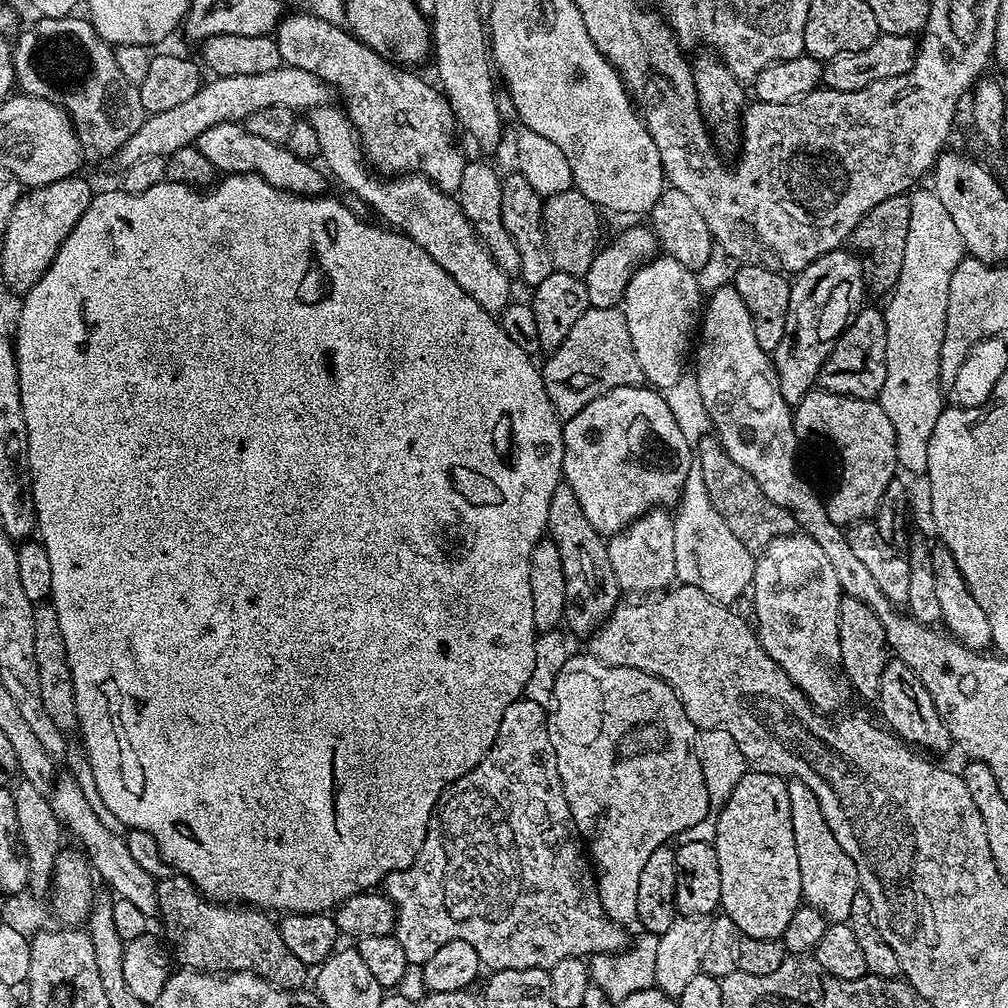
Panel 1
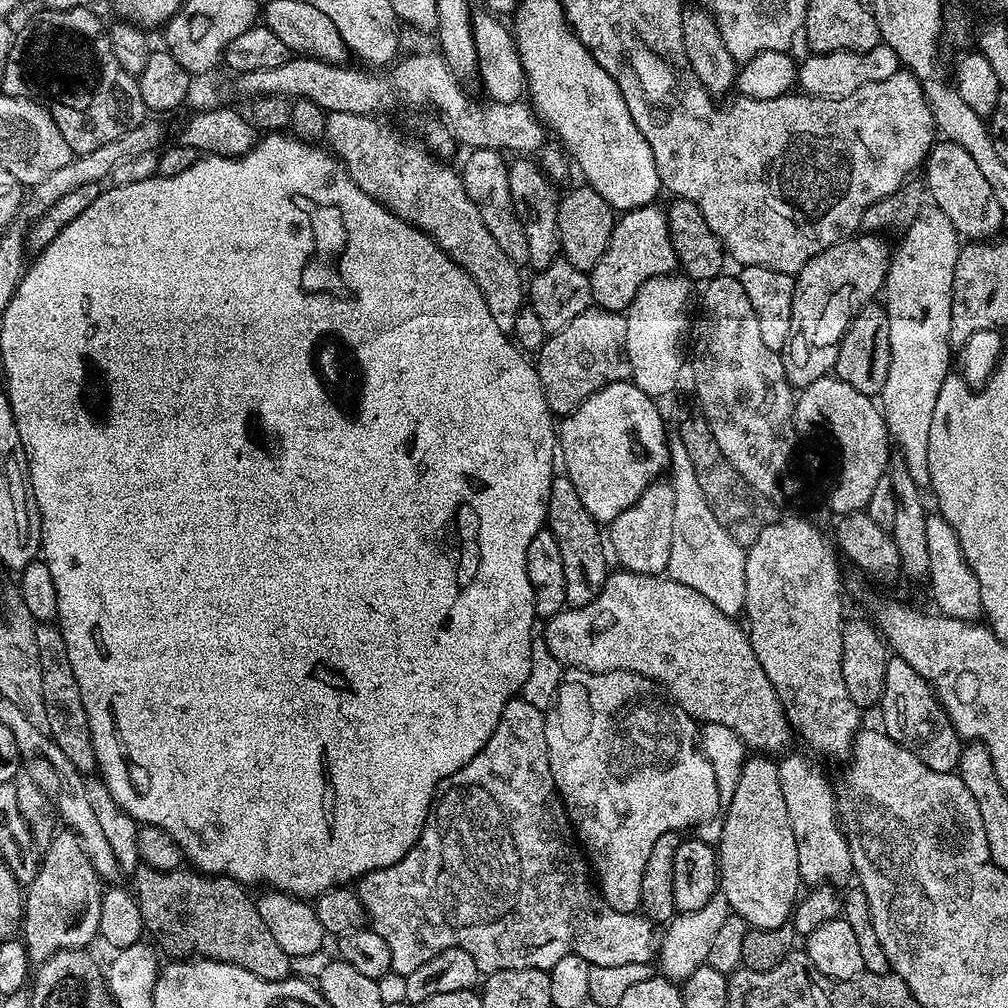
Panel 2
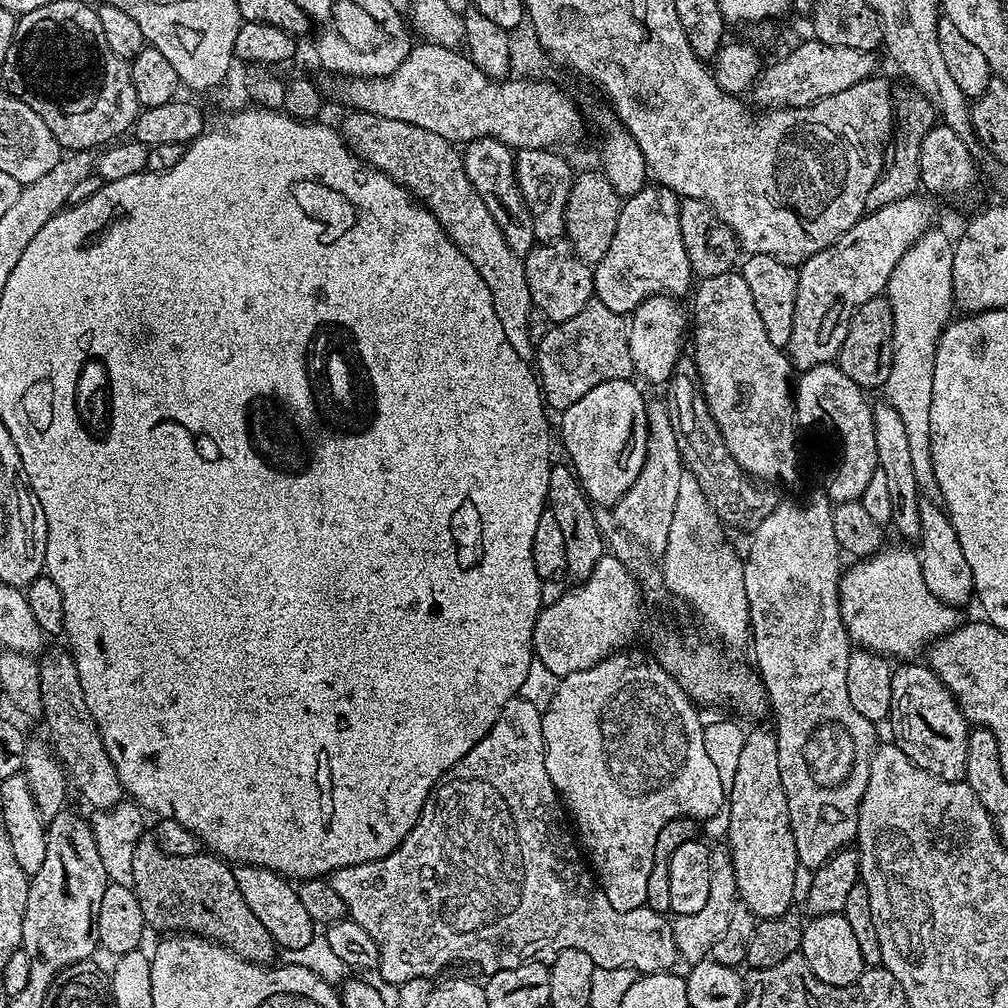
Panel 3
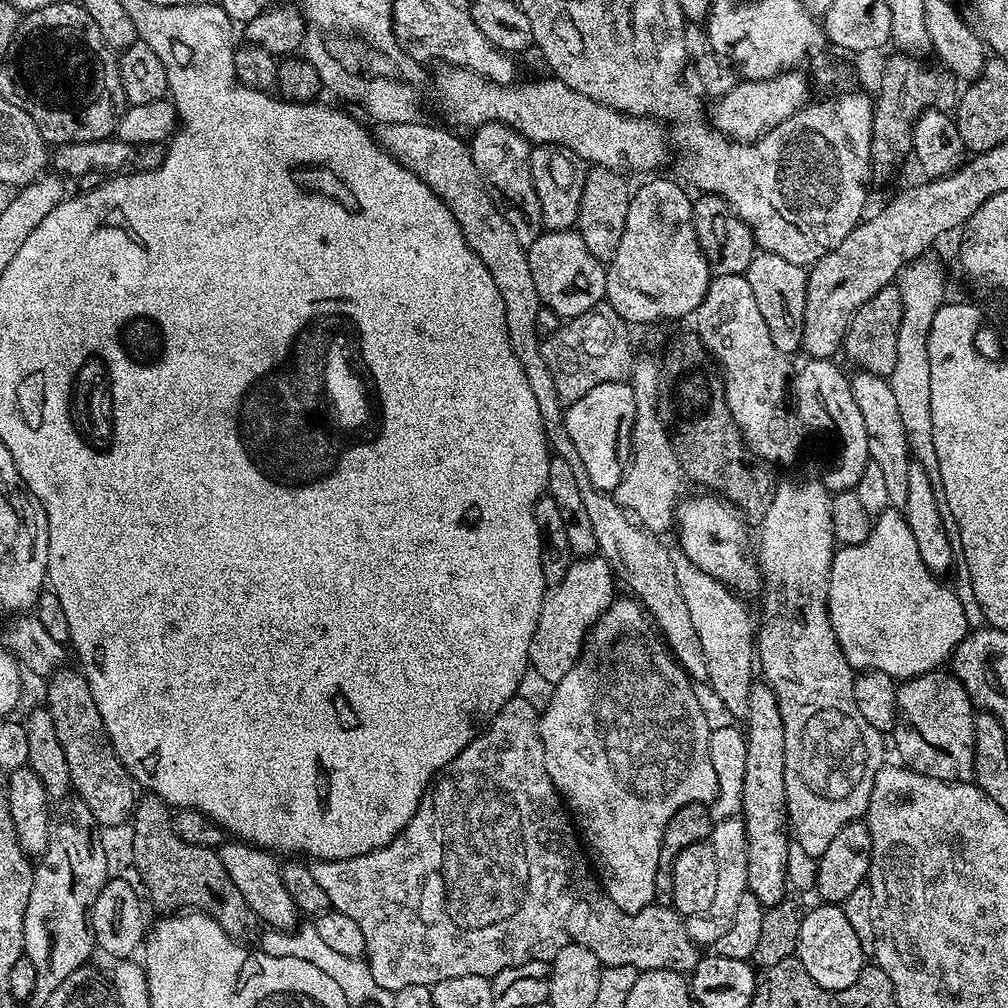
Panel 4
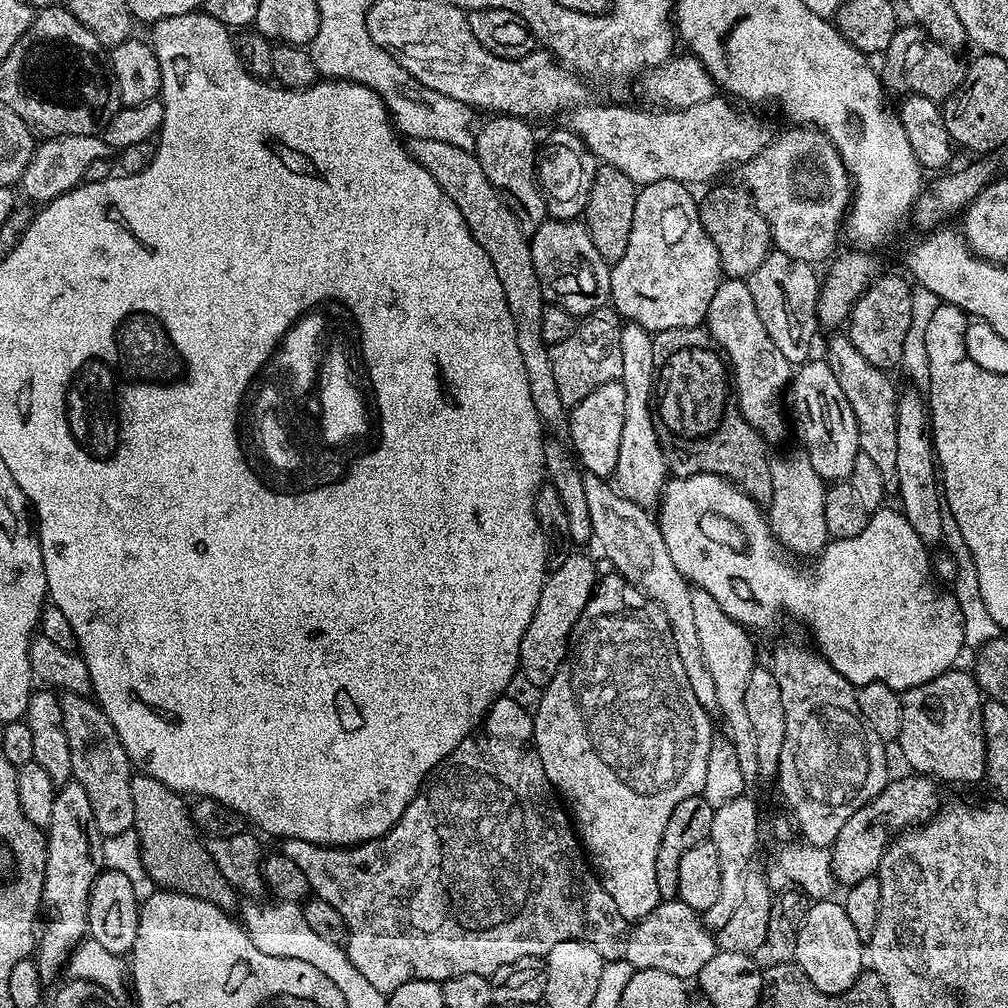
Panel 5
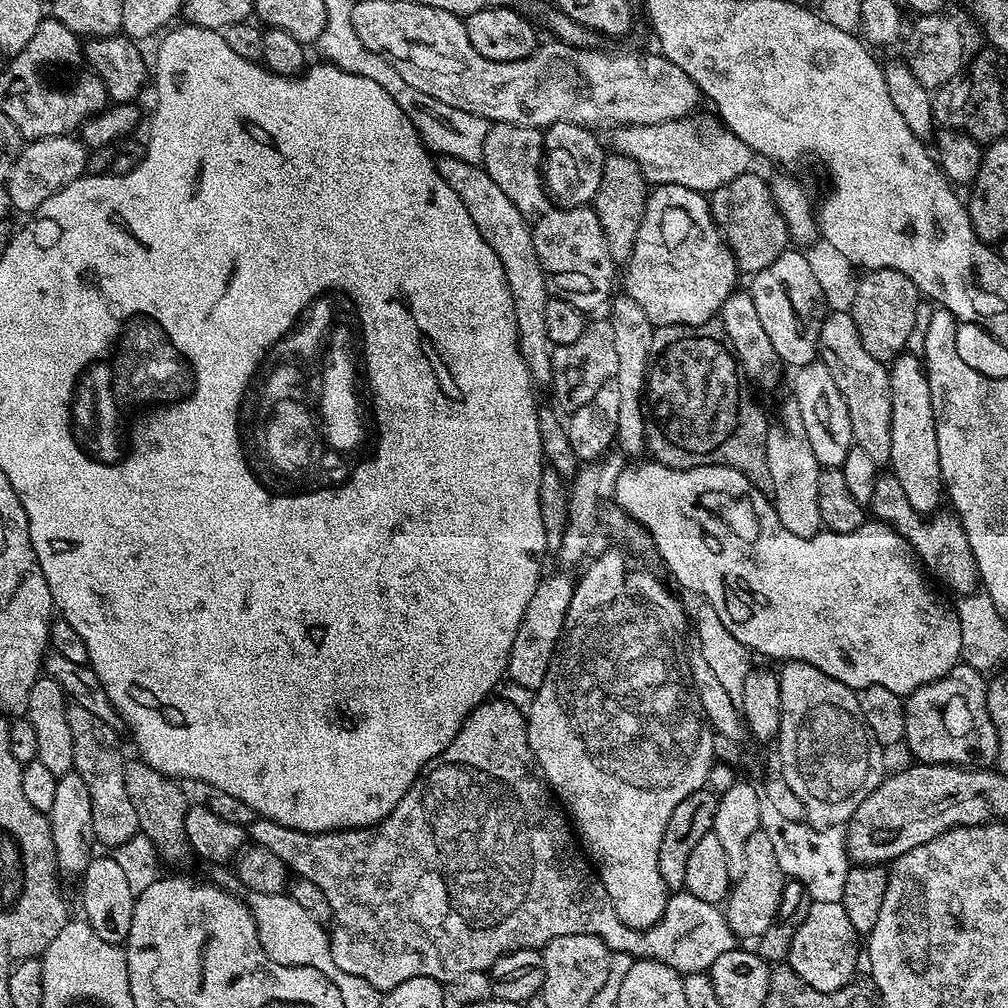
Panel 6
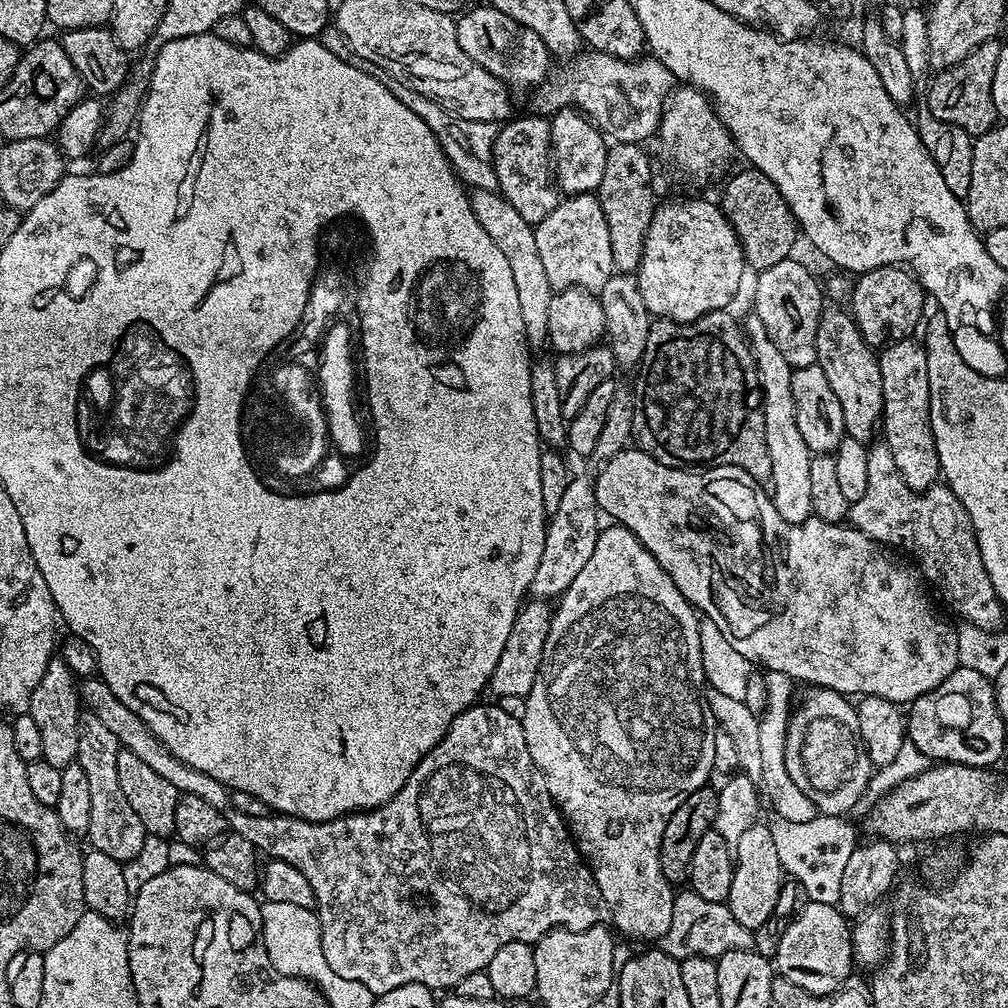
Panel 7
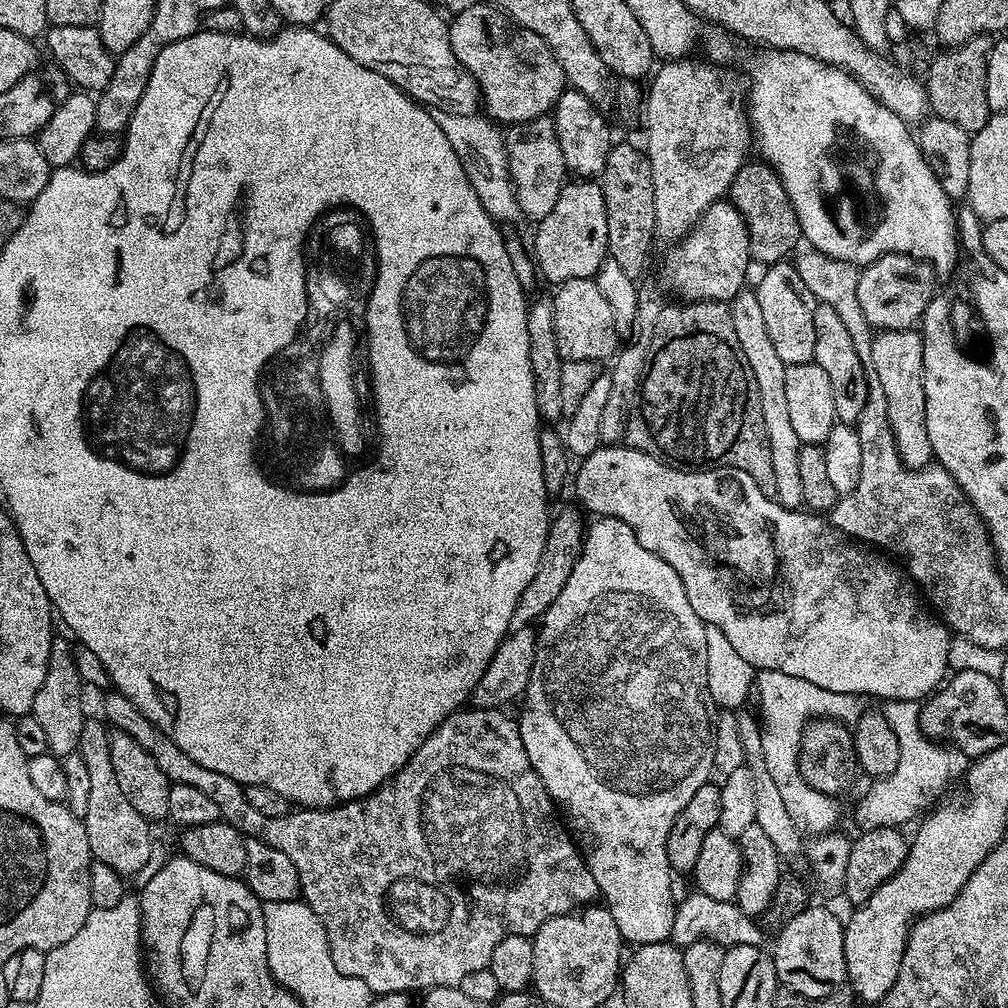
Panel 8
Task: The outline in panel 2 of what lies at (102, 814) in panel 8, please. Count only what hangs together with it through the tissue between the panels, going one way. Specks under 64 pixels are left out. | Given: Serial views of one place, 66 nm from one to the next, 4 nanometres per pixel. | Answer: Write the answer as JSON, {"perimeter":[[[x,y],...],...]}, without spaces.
{"perimeter":[[[40,622],[36,626],[38,663],[42,666],[42,703],[46,705],[46,732],[53,742],[85,774],[97,771],[94,742],[90,734],[90,722],[86,718],[86,706],[82,706],[82,694],[78,690],[78,678],[74,678],[74,666],[70,666],[70,654],[66,654],[66,642],[59,627],[52,622]]]}

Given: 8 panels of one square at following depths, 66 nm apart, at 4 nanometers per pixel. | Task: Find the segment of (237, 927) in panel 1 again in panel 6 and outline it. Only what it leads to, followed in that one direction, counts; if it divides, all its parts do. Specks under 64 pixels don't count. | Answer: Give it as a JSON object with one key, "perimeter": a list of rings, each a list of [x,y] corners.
{"perimeter":[[[139,758],[129,759],[124,765],[126,774],[126,794],[130,794],[130,802],[134,802],[134,811],[138,814],[140,832],[143,839],[153,848],[161,861],[180,860],[189,855],[190,849],[184,823],[190,807],[190,799],[179,788],[177,781],[171,776],[163,776]]]}

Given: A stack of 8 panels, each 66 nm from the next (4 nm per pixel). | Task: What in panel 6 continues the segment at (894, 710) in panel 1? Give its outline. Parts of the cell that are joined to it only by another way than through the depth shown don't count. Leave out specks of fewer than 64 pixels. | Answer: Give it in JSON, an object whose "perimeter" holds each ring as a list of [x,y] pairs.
{"perimeter":[[[961,662],[942,678],[909,692],[904,700],[906,730],[903,743],[908,744],[909,750],[916,755],[913,757],[922,764],[955,764],[958,768],[992,768],[998,754],[998,738],[994,730],[994,722],[990,722],[990,714],[986,710],[987,689],[982,672]]]}

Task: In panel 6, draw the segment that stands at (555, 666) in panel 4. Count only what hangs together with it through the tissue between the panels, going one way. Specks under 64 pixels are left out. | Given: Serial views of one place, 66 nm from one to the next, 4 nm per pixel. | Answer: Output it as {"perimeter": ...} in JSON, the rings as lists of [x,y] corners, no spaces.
{"perimeter":[[[545,575],[534,590],[534,598],[530,598],[530,606],[526,606],[526,614],[522,614],[518,634],[514,634],[514,646],[510,646],[508,655],[506,676],[518,687],[535,690],[546,678],[546,670],[550,666],[552,656],[556,653],[556,641],[564,631],[564,615],[572,601],[573,587],[573,577]]]}

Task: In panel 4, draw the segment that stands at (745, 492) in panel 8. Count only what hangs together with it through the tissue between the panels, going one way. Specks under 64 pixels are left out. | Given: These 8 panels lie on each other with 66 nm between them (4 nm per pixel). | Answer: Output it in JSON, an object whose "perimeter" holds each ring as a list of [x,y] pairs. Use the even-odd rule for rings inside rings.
{"perimeter":[[[700,494],[681,499],[676,505],[675,527],[680,527],[679,551],[684,553],[698,570],[721,580],[737,594],[759,593],[762,588],[757,557],[748,549],[748,528],[734,505],[715,494]],[[893,507],[887,508],[885,512],[875,517],[872,533],[868,535],[861,544],[846,544],[837,547],[832,558],[832,581],[828,587],[828,613],[830,614],[830,622],[834,634],[840,643],[840,649],[844,651],[844,657],[848,665],[854,670],[871,670],[873,672],[881,672],[887,676],[891,676],[897,682],[913,680],[916,676],[921,676],[927,672],[937,671],[943,662],[951,661],[952,654],[956,647],[963,642],[964,637],[970,631],[970,625],[966,620],[966,613],[962,608],[962,602],[958,600],[953,589],[946,586],[943,588],[939,584],[937,577],[929,572],[926,562],[922,562],[922,554],[918,554],[918,542],[914,542],[914,534],[910,534],[910,526],[906,522],[903,511]]]}

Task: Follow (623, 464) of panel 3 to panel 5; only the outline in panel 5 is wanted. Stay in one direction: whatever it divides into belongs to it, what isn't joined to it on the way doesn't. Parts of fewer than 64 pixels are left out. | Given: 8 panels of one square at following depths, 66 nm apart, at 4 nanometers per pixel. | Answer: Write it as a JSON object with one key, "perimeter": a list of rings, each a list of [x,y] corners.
{"perimeter":[[[618,382],[598,386],[571,409],[568,418],[568,440],[584,472],[592,472],[601,478],[611,477],[615,473],[618,442],[622,440],[622,421],[625,418],[626,390]]]}

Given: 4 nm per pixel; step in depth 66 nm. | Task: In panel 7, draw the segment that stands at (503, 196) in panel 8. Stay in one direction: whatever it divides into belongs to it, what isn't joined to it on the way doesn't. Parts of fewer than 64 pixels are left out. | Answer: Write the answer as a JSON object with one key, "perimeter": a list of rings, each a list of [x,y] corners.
{"perimeter":[[[399,82],[393,83],[391,90],[402,103],[410,106],[410,110],[414,110],[414,114],[418,114],[418,118],[422,118],[422,122],[426,122],[426,126],[430,126],[430,130],[434,130],[434,138],[438,138],[442,150],[448,155],[449,162],[456,169],[457,177],[465,185],[474,190],[497,187],[496,171],[492,165],[492,147],[498,131],[495,123],[487,124],[477,120],[458,118],[453,112],[448,112],[442,106],[438,106],[438,102],[418,95],[413,88],[407,88],[405,84]]]}

